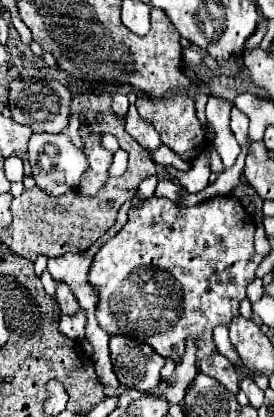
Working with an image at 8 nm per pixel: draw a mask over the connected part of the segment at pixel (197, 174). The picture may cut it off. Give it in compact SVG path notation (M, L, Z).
M203 152L199 158L195 158L193 166L187 172L179 172L179 170L175 170L171 166L167 166L165 172L171 178L175 178L187 192L191 192L191 194L201 192L209 184L209 174L211 174L211 170L209 170L209 154Z

